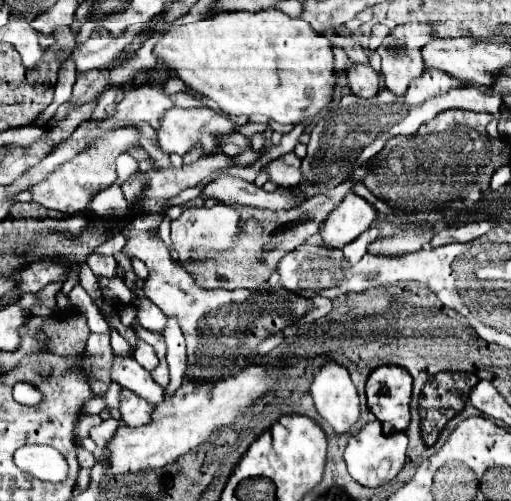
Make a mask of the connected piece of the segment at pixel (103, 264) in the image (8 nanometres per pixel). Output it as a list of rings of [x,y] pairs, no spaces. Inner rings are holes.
[[[91,254],[85,261],[90,268],[93,268],[93,273],[96,276],[105,276],[112,278],[116,275],[116,260],[113,256]]]

